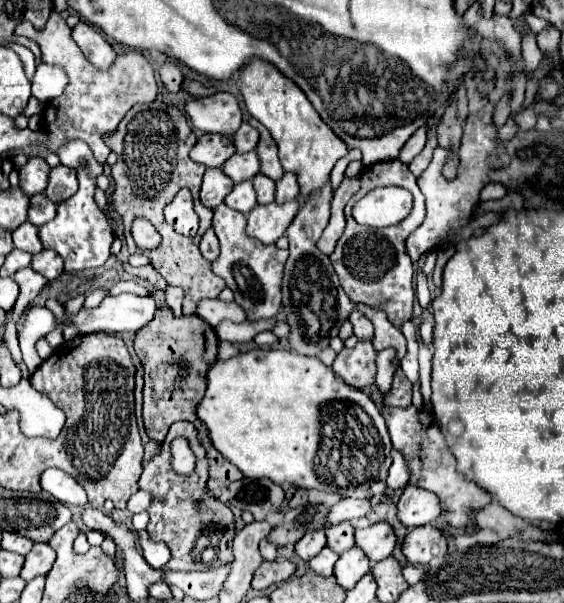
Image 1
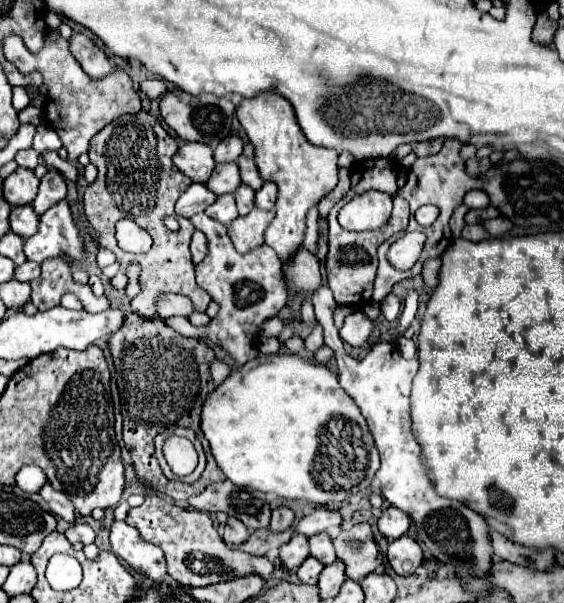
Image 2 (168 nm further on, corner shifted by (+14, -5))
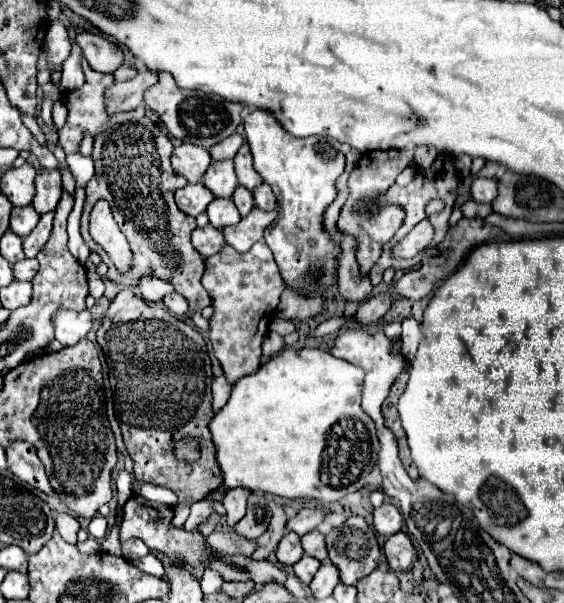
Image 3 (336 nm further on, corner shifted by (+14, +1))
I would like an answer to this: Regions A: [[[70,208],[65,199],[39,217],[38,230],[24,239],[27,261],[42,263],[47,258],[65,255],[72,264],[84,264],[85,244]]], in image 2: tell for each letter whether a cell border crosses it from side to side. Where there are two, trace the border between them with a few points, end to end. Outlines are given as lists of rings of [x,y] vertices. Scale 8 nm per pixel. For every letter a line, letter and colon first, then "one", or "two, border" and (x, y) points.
A: one

